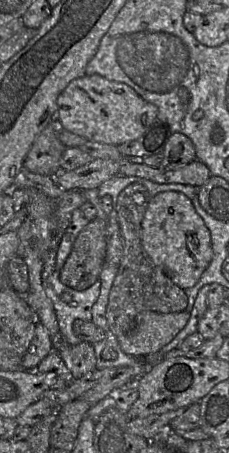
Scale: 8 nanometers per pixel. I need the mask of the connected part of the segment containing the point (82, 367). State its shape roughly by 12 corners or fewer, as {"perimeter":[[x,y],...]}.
{"perimeter":[[63,344],[56,351],[74,378],[96,369],[94,346]]}

